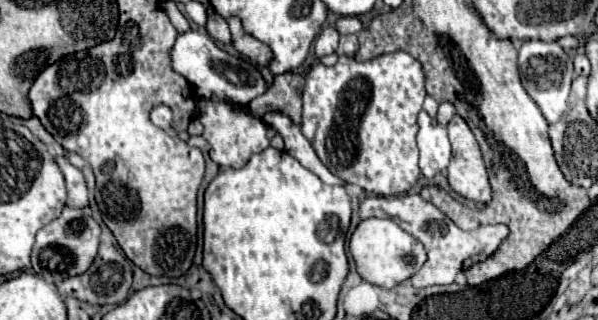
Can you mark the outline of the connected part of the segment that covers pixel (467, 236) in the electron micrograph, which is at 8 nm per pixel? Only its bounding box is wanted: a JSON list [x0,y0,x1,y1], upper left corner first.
[361,193,509,287]

